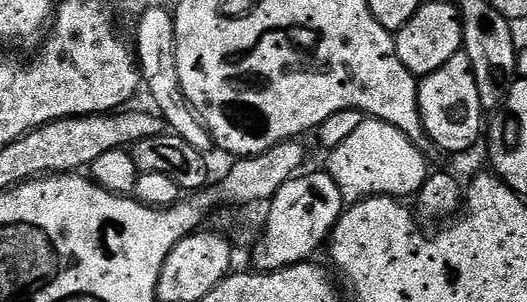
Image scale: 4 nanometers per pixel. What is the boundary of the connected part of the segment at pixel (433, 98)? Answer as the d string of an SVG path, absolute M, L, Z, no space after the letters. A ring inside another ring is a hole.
M463 51L456 53L454 59L448 60L447 63L442 63L442 67L438 67L438 71L434 71L429 77L423 78L419 82L418 88L420 90L418 95L420 118L424 124L425 133L437 150L440 148L445 149L448 153L464 153L479 137L481 140L480 113L482 114L482 106L478 95L478 83L474 79L474 67Z

